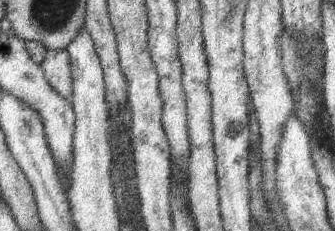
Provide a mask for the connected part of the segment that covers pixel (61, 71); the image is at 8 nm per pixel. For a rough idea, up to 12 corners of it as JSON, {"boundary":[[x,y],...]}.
{"boundary":[[49,51],[43,65],[48,82],[72,100],[72,57]]}

